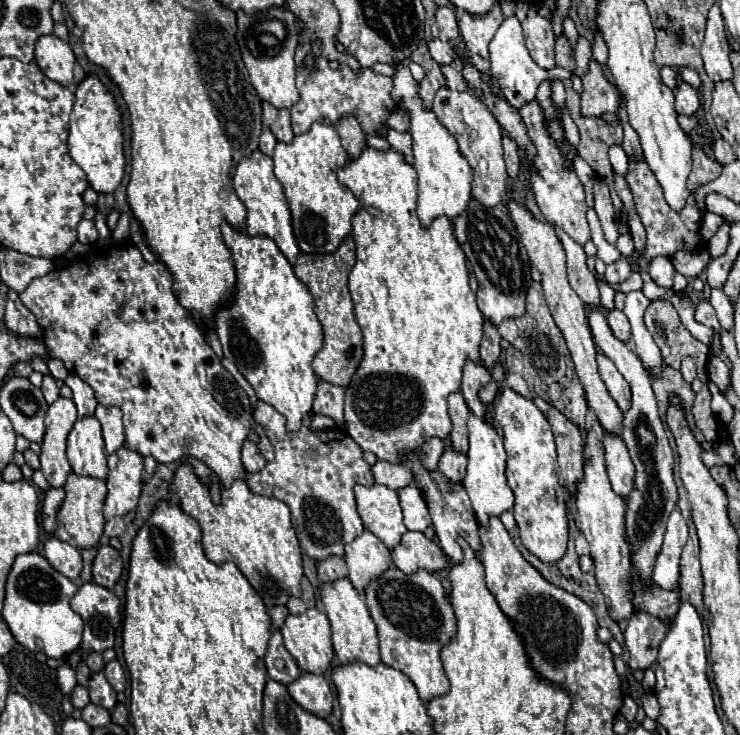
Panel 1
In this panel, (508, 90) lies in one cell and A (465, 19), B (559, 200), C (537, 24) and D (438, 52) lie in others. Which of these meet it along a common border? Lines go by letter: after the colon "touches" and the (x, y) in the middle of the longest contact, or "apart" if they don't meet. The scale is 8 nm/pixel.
A: touches (492, 38)
B: touches (526, 103)
C: touches (530, 54)
D: apart

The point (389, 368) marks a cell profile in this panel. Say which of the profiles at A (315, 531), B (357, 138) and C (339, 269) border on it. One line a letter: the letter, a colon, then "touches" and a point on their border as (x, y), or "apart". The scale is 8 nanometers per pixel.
A: touches (353, 439)
B: touches (359, 155)
C: touches (353, 310)

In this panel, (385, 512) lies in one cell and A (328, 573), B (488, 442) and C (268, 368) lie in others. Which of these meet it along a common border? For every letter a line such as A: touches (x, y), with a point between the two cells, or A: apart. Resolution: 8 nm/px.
A: apart
B: apart
C: apart

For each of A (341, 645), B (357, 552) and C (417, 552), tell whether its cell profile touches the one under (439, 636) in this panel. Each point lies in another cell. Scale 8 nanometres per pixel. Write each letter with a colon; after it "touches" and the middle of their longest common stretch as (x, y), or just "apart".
A: touches (375, 626)
B: touches (376, 579)
C: touches (414, 572)

